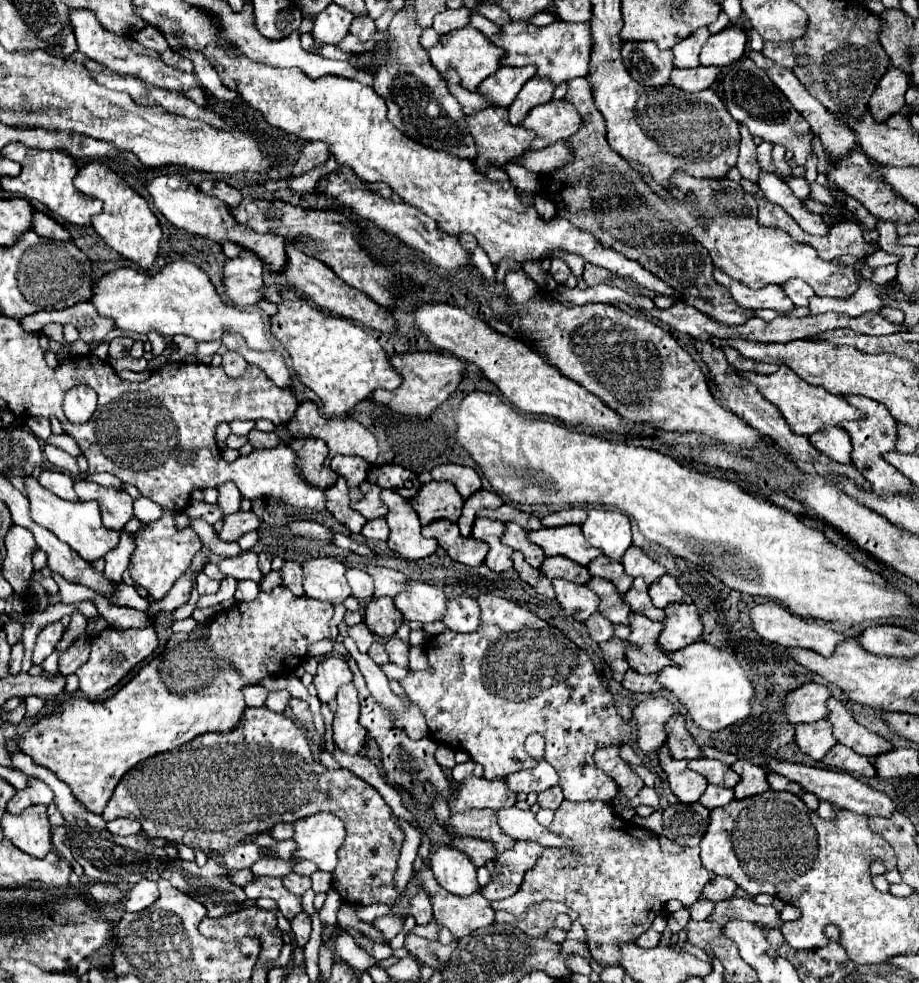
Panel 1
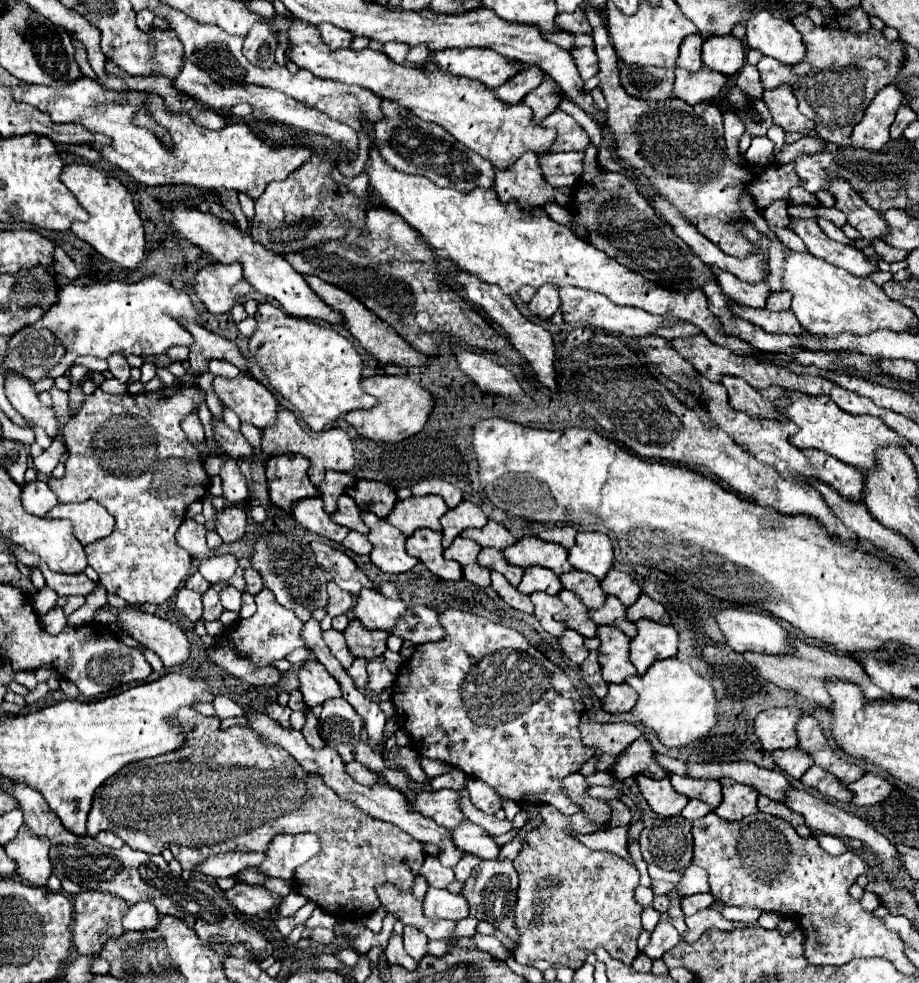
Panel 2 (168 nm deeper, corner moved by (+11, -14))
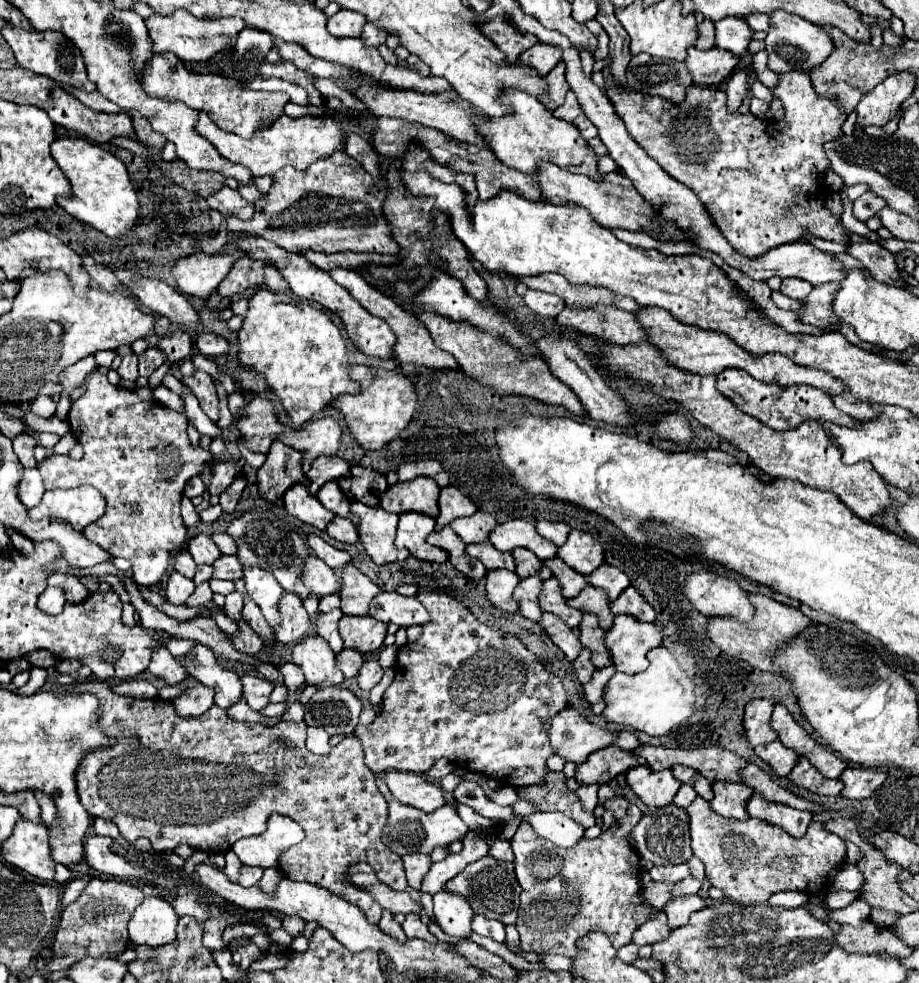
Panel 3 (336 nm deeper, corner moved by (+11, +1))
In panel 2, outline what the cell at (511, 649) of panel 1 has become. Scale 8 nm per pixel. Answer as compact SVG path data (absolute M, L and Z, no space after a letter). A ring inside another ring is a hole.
M445 610L441 614L441 624L445 628L445 638L441 642L417 646L407 664L403 662L393 684L391 700L397 710L397 720L401 716L413 748L419 756L441 760L463 770L469 778L487 782L503 798L515 802L533 798L523 802L553 804L567 816L577 814L581 806L567 796L561 780L593 758L595 750L581 740L579 722L583 700L569 676L513 628L461 610Z

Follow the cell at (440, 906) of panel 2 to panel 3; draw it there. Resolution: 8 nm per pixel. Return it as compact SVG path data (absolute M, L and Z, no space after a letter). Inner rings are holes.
M437 893L433 895L435 903L435 919L441 923L441 931L453 937L469 937L471 935L471 919L473 909L463 897L451 893Z

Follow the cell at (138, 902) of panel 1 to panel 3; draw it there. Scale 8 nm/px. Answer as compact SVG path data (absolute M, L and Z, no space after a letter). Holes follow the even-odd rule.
M145 897L129 921L129 939L135 945L167 945L177 937L177 921L179 915L167 901Z

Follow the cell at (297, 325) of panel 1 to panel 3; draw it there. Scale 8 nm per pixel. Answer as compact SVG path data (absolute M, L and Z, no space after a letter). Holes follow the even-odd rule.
M259 289L249 299L249 311L237 337L239 363L265 375L269 389L279 397L295 427L313 419L331 397L357 393L357 383L347 377L347 345L341 331L315 305L291 305L283 301L281 293Z

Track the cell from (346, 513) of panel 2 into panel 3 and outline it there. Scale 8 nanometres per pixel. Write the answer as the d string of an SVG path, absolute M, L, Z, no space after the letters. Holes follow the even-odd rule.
M331 481L331 483L325 483L321 489L319 489L319 493L317 493L317 499L321 501L321 505L323 507L327 507L331 513L335 513L337 517L345 517L345 519L349 519L349 521L353 521L355 525L357 525L357 517L353 517L351 513L349 513L349 499L341 493L341 489L339 489L339 485L335 483L335 481Z

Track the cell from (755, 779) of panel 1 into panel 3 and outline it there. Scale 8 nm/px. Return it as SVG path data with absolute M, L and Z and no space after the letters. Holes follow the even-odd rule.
M715 781L713 783L713 793L715 799L711 801L711 809L723 817L731 819L747 819L749 815L745 813L745 805L749 797L753 795L753 789L749 789L743 783L731 783L731 781Z

